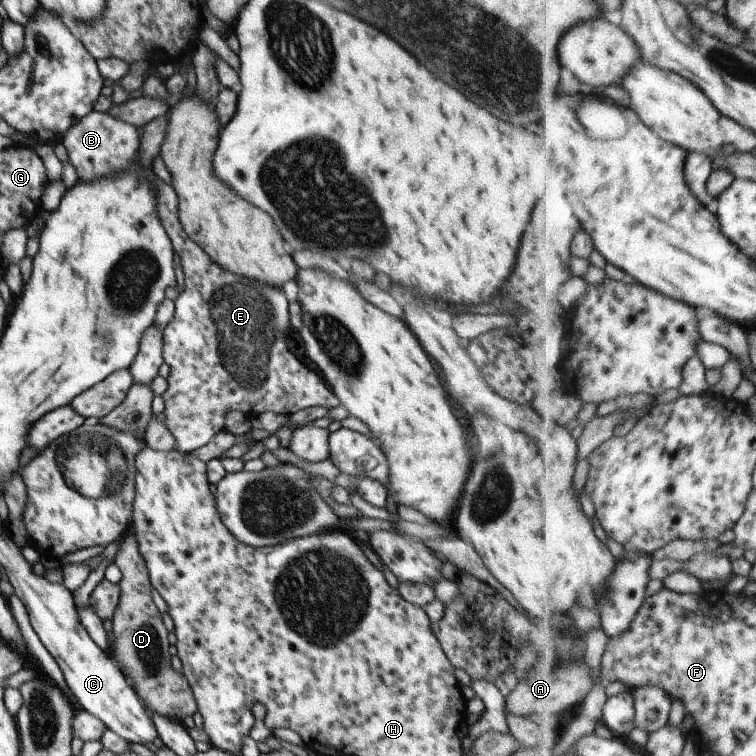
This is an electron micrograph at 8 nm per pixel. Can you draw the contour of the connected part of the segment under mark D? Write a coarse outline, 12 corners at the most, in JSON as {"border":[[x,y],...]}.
{"border":[[134,532],[122,573],[107,654],[147,711],[182,723],[197,712],[171,666]]}

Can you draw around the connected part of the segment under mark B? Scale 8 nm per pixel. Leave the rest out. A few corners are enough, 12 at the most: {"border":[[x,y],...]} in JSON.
{"border":[[93,110],[61,142],[78,180],[126,172],[140,136]]}

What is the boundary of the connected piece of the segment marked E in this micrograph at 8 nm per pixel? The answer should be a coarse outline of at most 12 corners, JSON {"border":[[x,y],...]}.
{"border":[[154,178],[184,279],[163,424],[193,454],[229,409],[341,403],[287,348],[283,288],[231,274]]}

